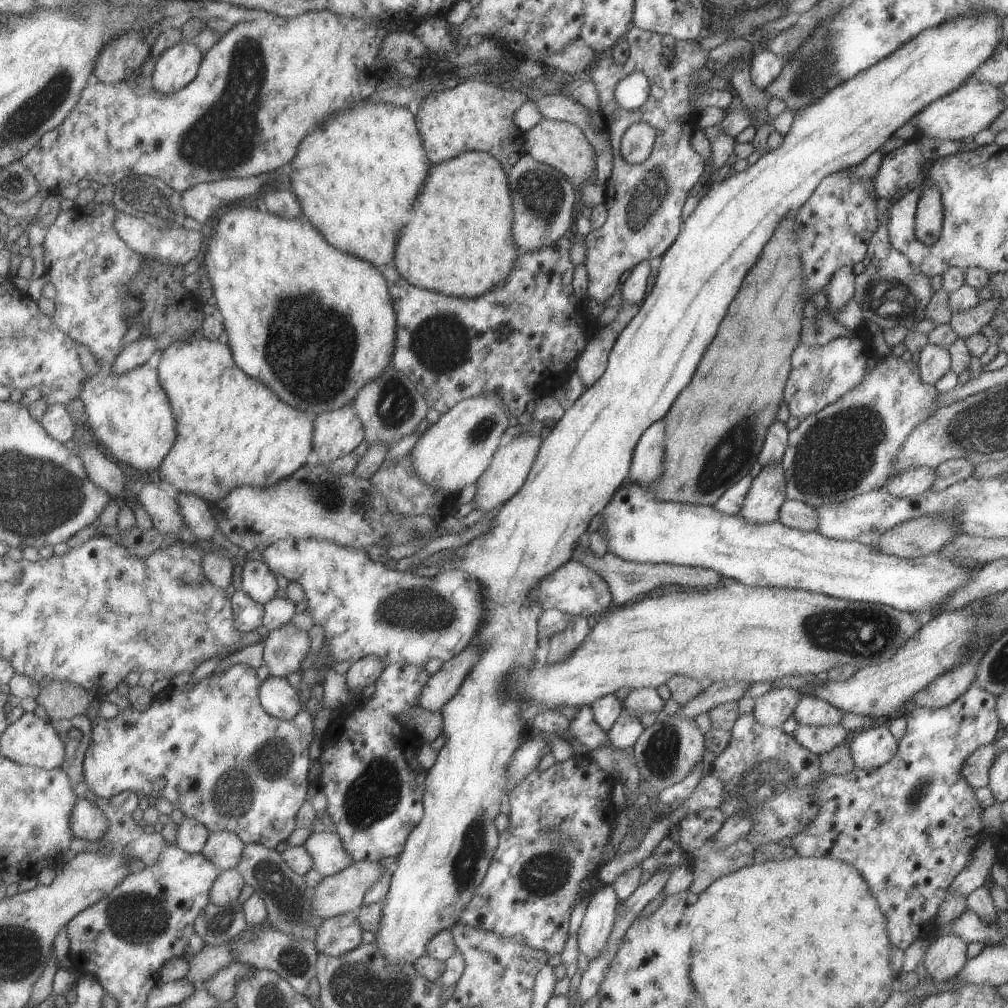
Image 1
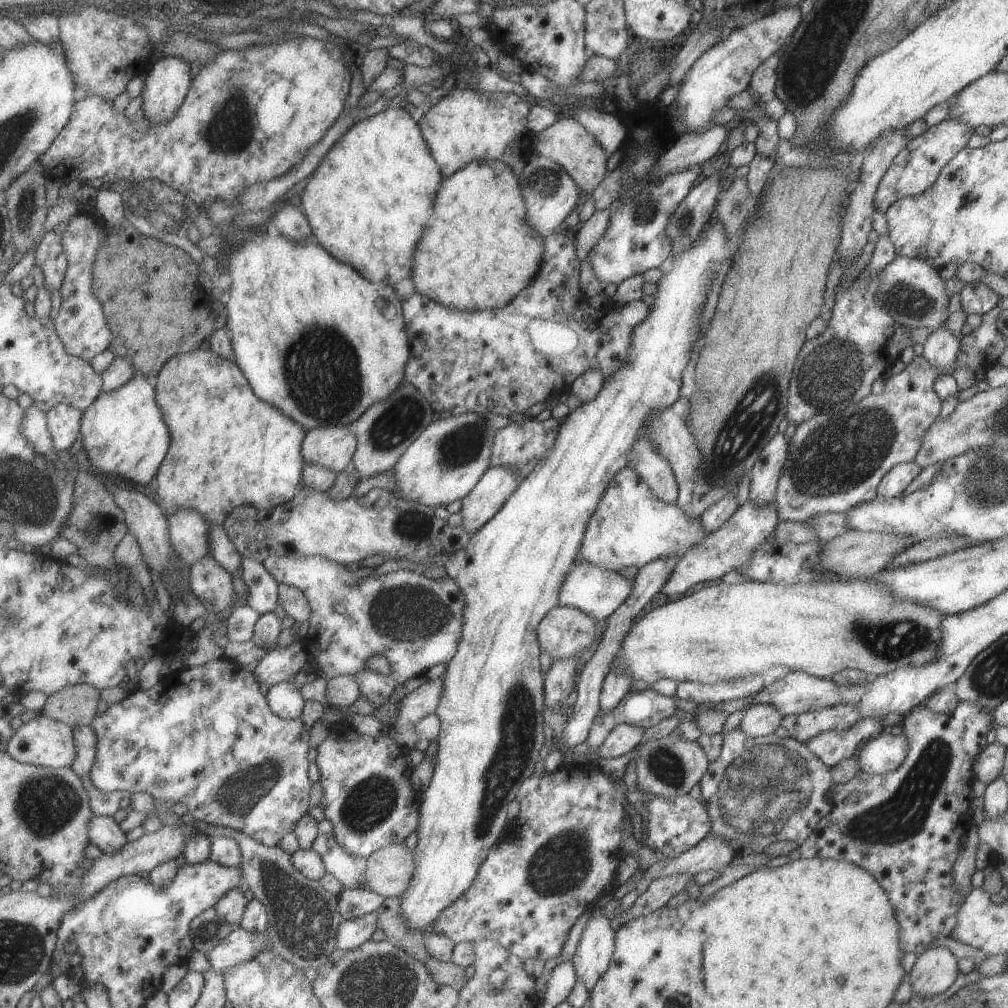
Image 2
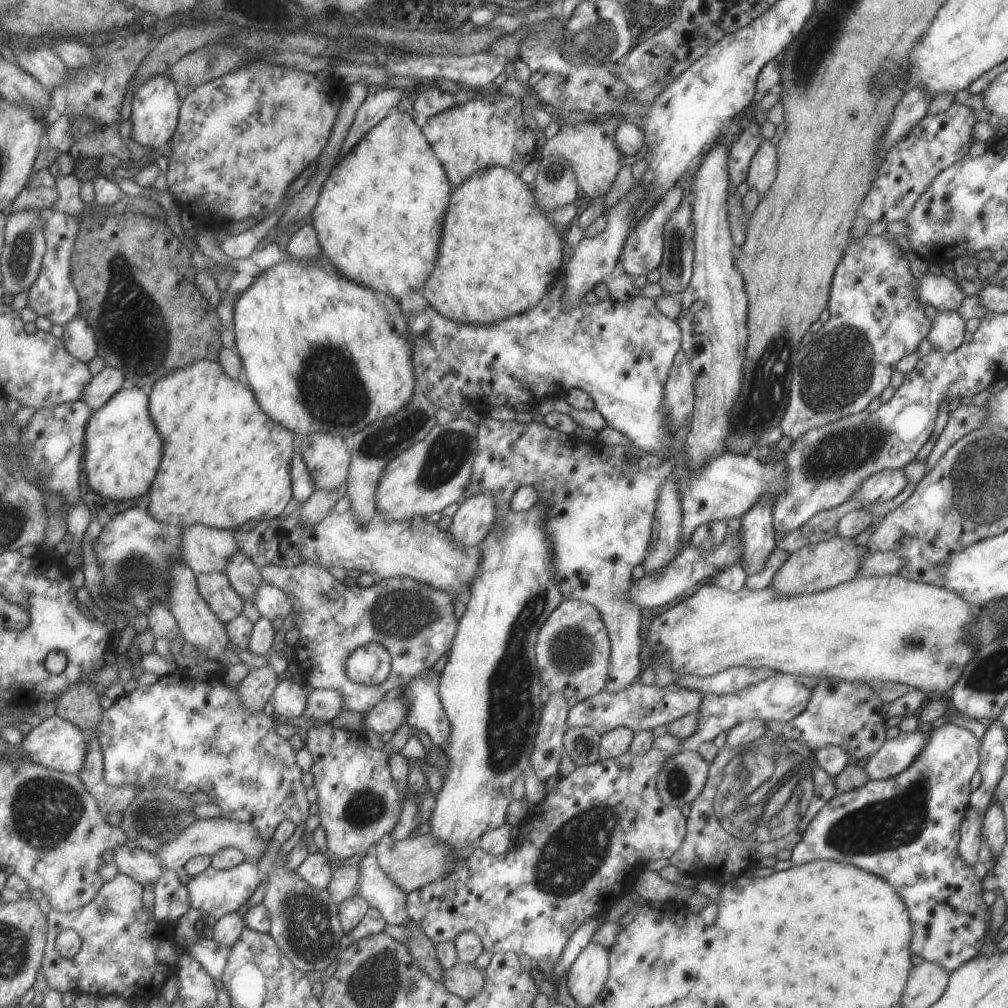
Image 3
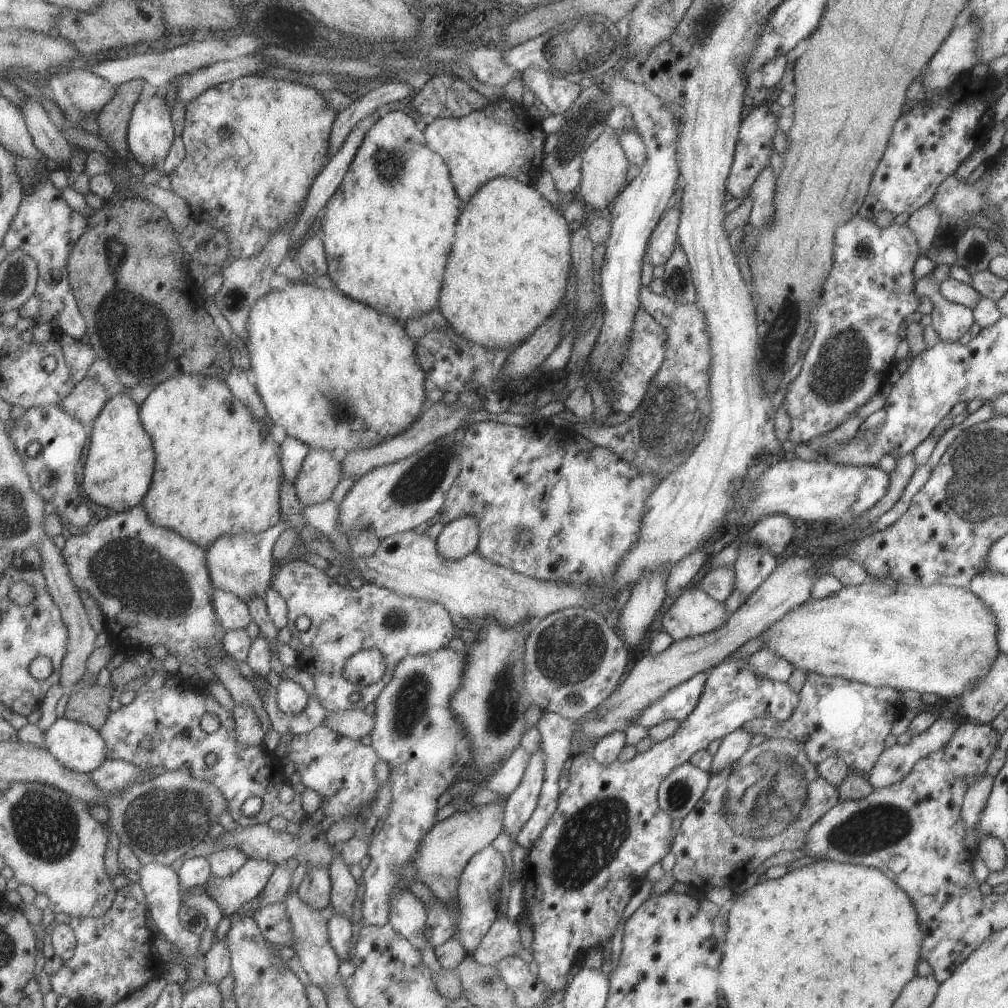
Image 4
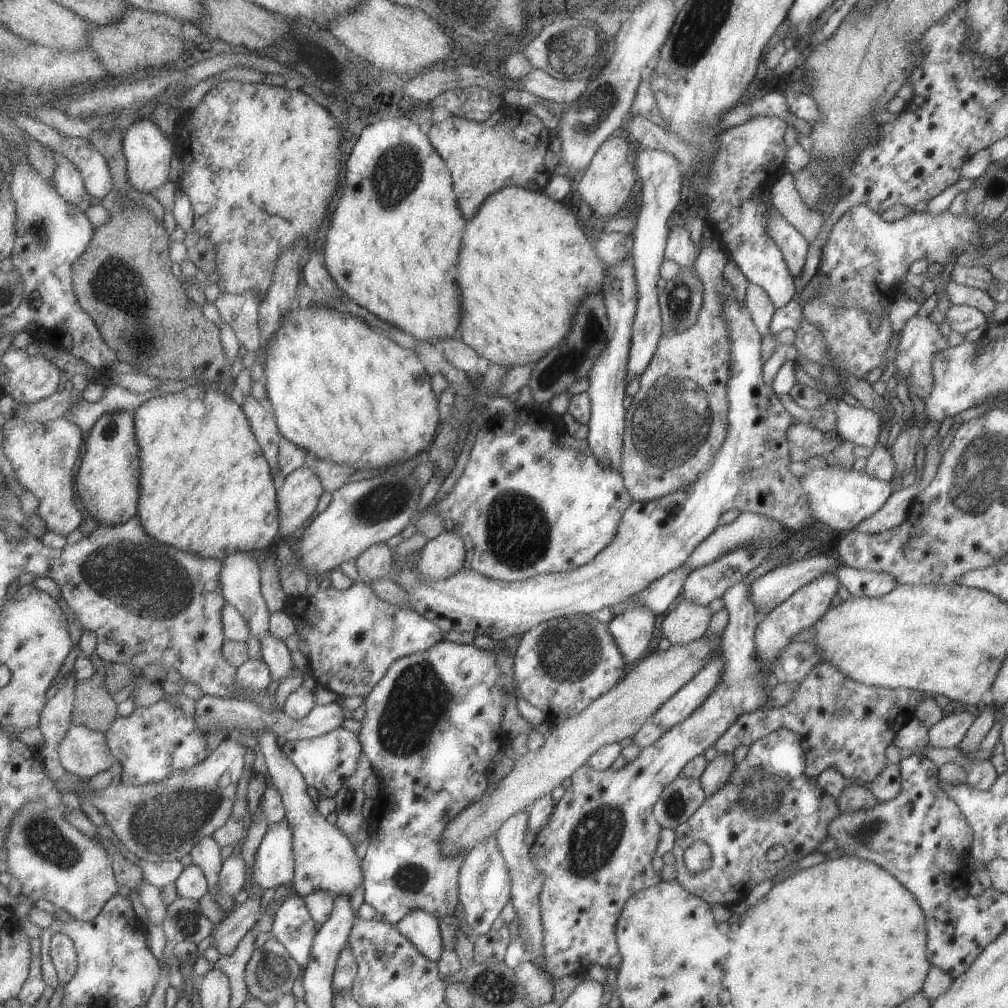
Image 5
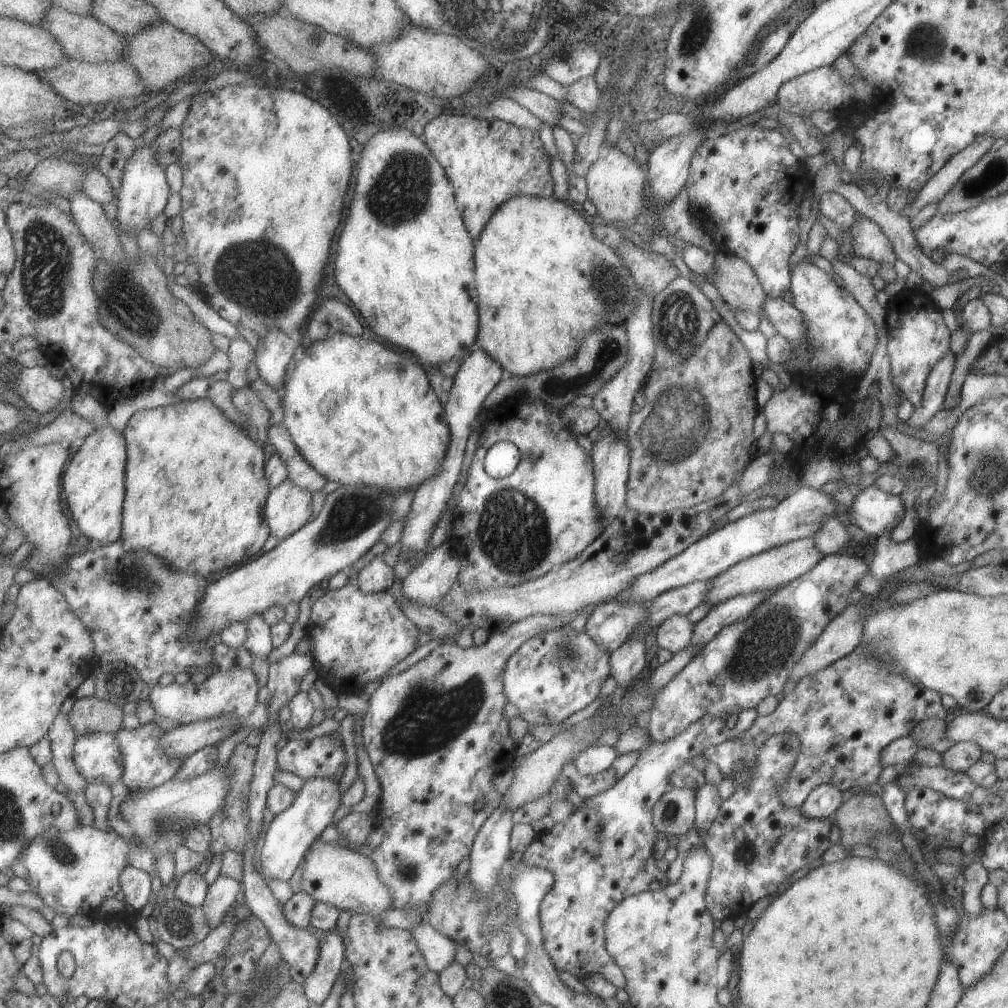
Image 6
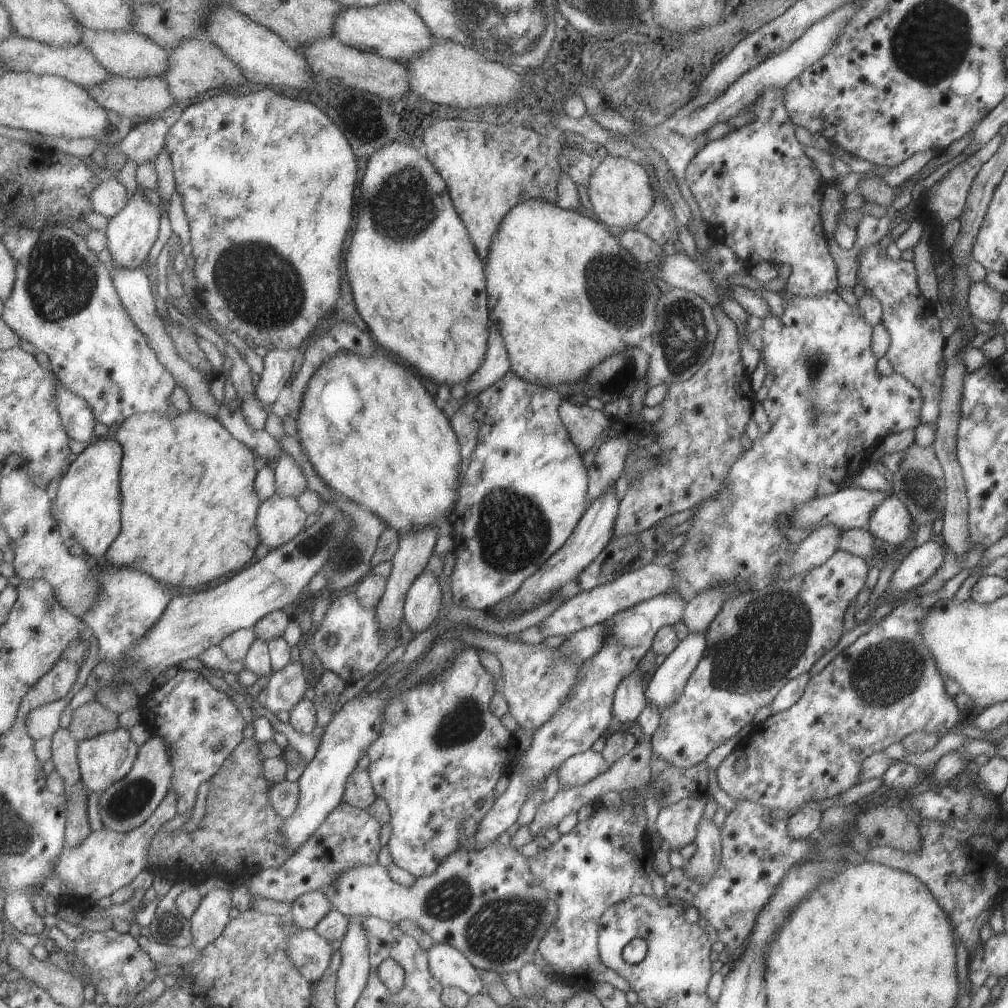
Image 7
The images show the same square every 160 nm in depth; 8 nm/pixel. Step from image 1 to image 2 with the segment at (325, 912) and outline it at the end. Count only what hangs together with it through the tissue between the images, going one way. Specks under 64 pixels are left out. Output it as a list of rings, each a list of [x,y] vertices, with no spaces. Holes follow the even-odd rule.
[[[404,843],[378,850],[368,859],[368,869],[359,888],[369,889],[385,898],[401,897],[416,872],[415,848]]]

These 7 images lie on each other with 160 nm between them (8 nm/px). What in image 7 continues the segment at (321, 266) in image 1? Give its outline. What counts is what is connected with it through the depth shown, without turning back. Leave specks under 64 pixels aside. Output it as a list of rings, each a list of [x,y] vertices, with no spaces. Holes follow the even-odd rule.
[[[340,353],[335,358],[329,359],[313,375],[301,407],[301,414],[297,420],[299,442],[302,450],[309,458],[313,469],[319,474],[333,490],[359,503],[380,516],[388,524],[388,529],[408,533],[410,530],[421,529],[429,525],[440,524],[443,520],[452,521],[456,512],[456,504],[460,500],[460,488],[462,485],[462,446],[456,430],[452,427],[451,419],[445,418],[445,414],[435,404],[435,397],[427,390],[427,386],[421,380],[421,374],[411,372],[408,366],[401,366],[393,362],[391,358],[379,354],[379,356],[366,357],[363,355]]]

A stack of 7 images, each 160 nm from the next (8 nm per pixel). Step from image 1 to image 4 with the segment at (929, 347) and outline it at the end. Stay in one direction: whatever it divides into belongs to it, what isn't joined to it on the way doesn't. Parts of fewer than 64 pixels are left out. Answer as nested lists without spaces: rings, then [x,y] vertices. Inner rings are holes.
[[[922,277],[914,282],[918,296],[927,295],[932,302],[930,326],[941,341],[957,341],[974,322],[973,311],[966,306],[945,300],[940,293],[939,283],[933,278]]]

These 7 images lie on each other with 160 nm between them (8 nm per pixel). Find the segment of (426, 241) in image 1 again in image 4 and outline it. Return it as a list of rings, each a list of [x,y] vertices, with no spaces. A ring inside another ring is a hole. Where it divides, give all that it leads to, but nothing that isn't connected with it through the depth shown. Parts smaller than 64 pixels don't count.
[[[509,177],[492,178],[461,214],[457,242],[446,268],[445,290],[440,298],[439,310],[457,334],[482,347],[495,350],[520,345],[544,325],[546,318],[554,314],[564,298],[572,264],[569,234],[561,212],[533,186]]]

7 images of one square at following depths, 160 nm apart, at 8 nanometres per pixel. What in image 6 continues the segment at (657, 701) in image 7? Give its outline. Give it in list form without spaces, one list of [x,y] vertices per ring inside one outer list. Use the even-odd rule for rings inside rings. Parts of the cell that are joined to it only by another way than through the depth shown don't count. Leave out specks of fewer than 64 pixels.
[[[770,592],[737,595],[724,603],[712,606],[707,614],[694,625],[689,645],[701,650],[702,646],[707,644],[721,627],[744,619]]]

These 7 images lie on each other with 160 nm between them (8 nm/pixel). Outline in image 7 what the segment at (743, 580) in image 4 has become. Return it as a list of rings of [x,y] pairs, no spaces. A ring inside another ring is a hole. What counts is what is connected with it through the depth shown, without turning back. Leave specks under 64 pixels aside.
[[[631,801],[623,802],[619,808],[605,809],[596,806],[592,816],[583,822],[577,822],[566,835],[560,835],[559,840],[550,844],[547,850],[539,848],[535,858],[528,858],[529,870],[548,892],[558,908],[557,920],[549,927],[537,947],[538,954],[551,966],[553,972],[562,983],[573,985],[574,989],[592,990],[594,984],[609,983],[613,988],[626,993],[629,983],[609,967],[606,967],[598,957],[598,920],[604,910],[616,902],[625,900],[631,895],[647,895],[655,899],[665,899],[666,886],[664,878],[653,869],[654,852],[650,846],[650,837],[645,830],[645,812]]]

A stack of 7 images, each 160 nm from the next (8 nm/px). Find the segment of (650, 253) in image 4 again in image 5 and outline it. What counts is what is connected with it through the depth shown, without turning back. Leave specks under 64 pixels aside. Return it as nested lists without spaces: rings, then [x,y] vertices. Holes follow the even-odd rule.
[[[675,226],[668,230],[664,248],[665,260],[673,260],[680,268],[693,269],[697,257],[697,250],[689,240],[689,233],[686,230],[686,226]]]

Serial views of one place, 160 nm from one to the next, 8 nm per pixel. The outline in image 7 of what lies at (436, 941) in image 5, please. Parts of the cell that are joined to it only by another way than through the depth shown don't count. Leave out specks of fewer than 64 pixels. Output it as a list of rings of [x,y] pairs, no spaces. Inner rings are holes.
[[[433,943],[430,969],[445,987],[459,987],[471,996],[478,995],[487,987],[479,969],[458,949],[451,945]]]

